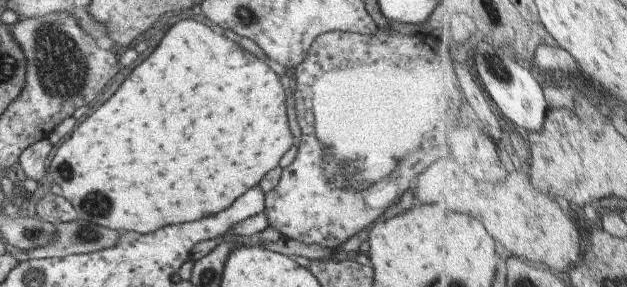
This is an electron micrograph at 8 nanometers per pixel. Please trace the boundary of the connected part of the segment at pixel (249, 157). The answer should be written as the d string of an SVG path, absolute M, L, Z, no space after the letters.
M182 19L174 23L162 37L160 45L154 49L154 55L150 53L150 57L126 77L120 89L71 132L70 138L56 149L46 174L53 176L55 183L60 185L62 196L72 203L80 218L112 229L134 229L133 232L139 234L152 233L167 225L193 222L230 207L235 199L258 185L268 171L278 167L280 159L294 143L286 115L286 93L276 71L270 69L262 59L248 55L248 51L244 51L232 39L218 35L211 27L194 19Z

